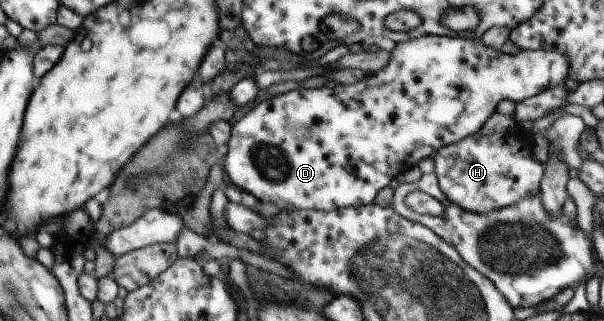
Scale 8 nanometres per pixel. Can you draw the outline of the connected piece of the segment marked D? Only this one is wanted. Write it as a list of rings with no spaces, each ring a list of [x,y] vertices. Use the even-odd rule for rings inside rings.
[[[451,34],[447,36],[424,35],[424,37],[414,37],[409,41],[398,43],[396,48],[390,52],[388,65],[372,75],[364,76],[362,81],[352,85],[340,83],[332,88],[325,86],[321,89],[299,88],[258,102],[246,115],[232,123],[231,137],[221,158],[225,161],[224,169],[230,181],[236,187],[254,195],[260,202],[273,203],[281,211],[334,211],[346,207],[366,206],[374,204],[378,192],[387,187],[390,181],[397,178],[401,172],[414,167],[414,165],[419,166],[422,159],[432,158],[440,147],[457,143],[460,139],[465,139],[468,135],[474,135],[474,133],[480,131],[488,118],[497,111],[496,107],[498,107],[500,101],[510,100],[515,104],[521,103],[524,99],[529,99],[564,82],[569,71],[570,61],[568,61],[566,53],[552,48],[548,50],[521,50],[513,55],[486,47],[481,38],[458,38]]]

